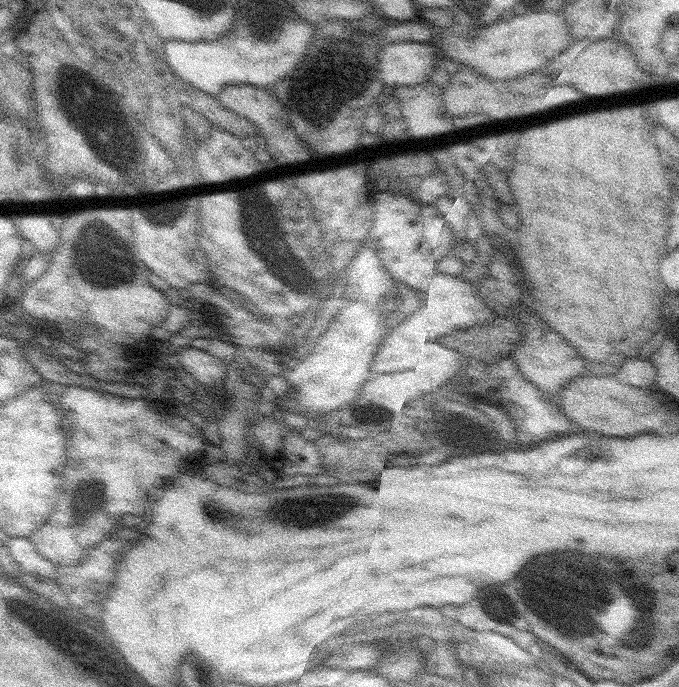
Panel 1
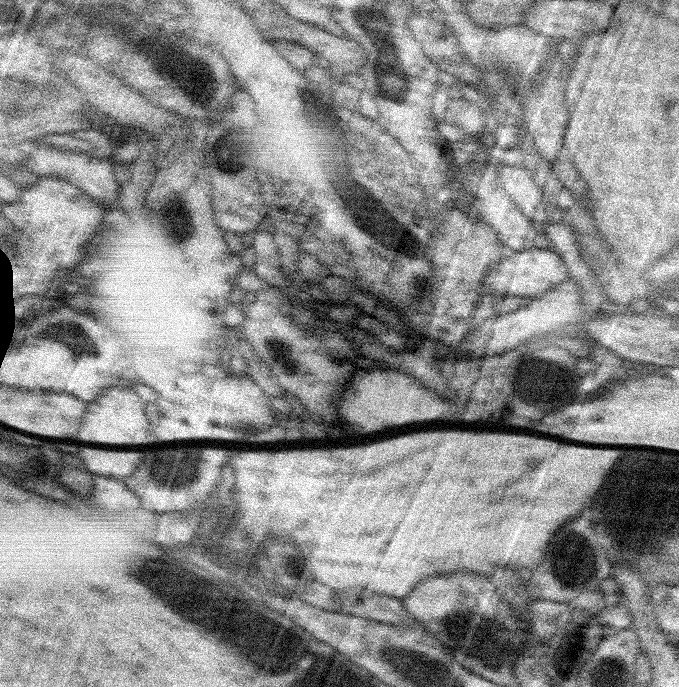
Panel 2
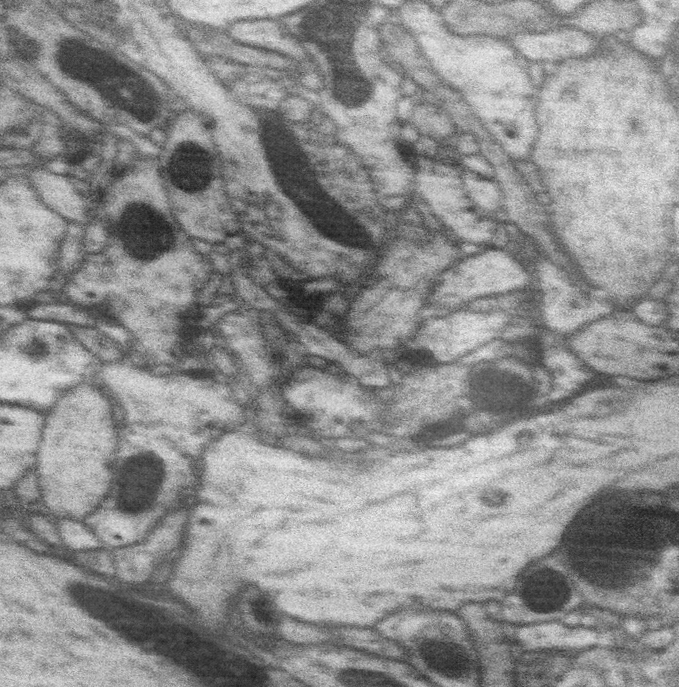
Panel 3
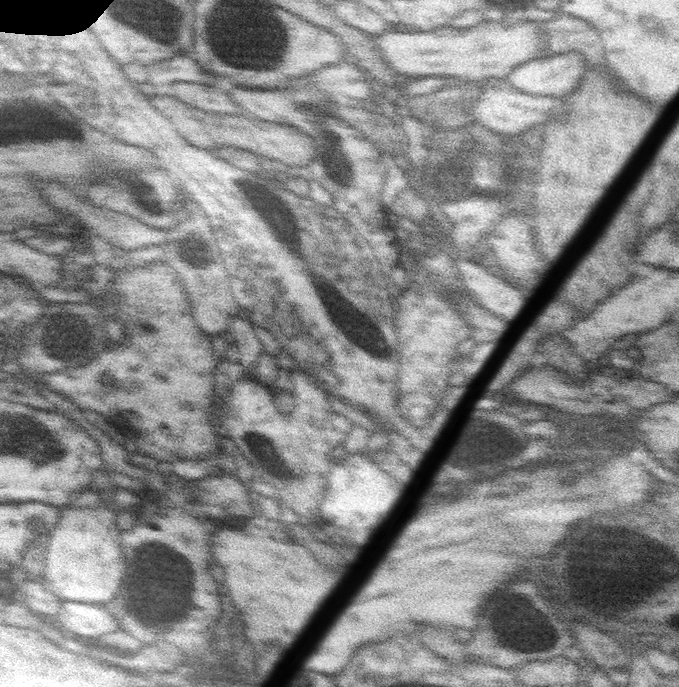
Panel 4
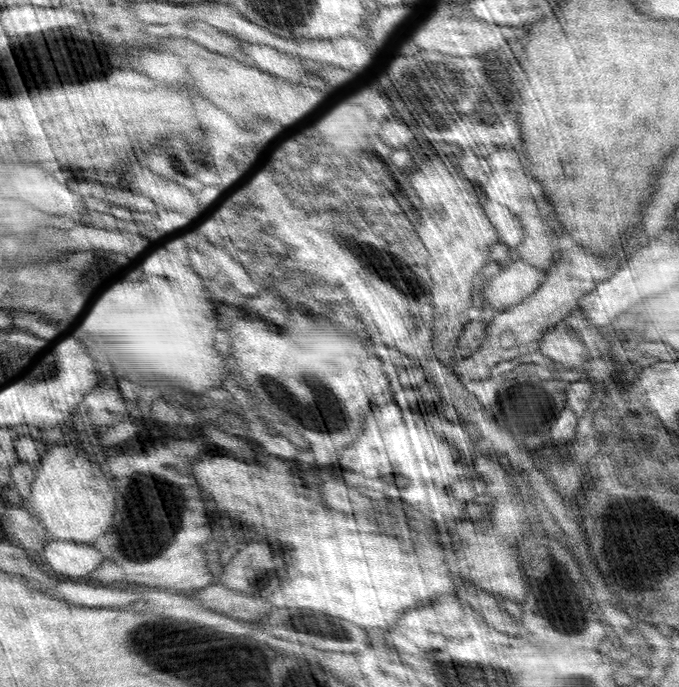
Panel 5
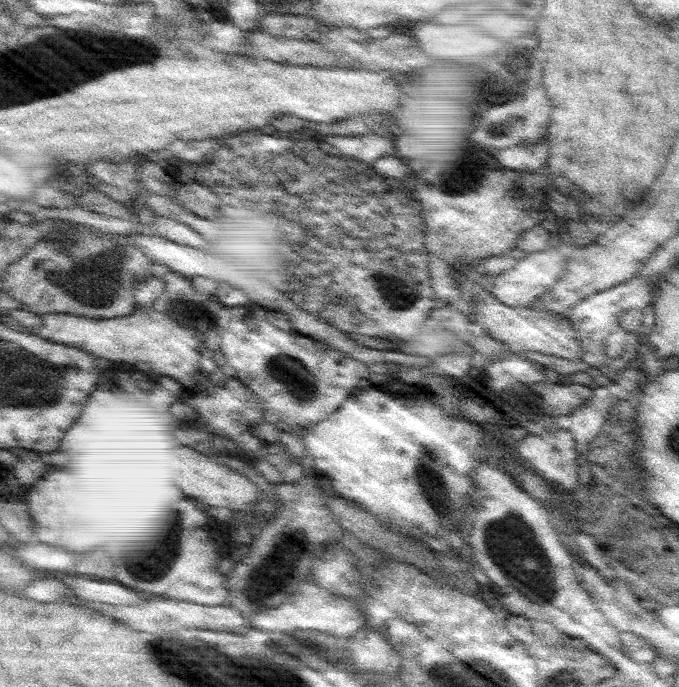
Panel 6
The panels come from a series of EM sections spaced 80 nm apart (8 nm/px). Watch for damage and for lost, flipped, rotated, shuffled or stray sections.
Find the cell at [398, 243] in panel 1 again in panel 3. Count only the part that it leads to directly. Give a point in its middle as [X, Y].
[441, 185]

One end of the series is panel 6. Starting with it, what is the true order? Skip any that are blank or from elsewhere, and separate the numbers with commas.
6, 5, 4, 2, 3, 1

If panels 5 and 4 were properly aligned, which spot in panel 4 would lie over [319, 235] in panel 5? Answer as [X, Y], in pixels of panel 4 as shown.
[318, 297]

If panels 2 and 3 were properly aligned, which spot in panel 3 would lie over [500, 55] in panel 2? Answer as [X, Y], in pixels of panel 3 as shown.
[464, 65]

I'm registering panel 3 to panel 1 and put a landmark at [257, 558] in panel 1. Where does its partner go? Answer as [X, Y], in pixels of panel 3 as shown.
[308, 507]

